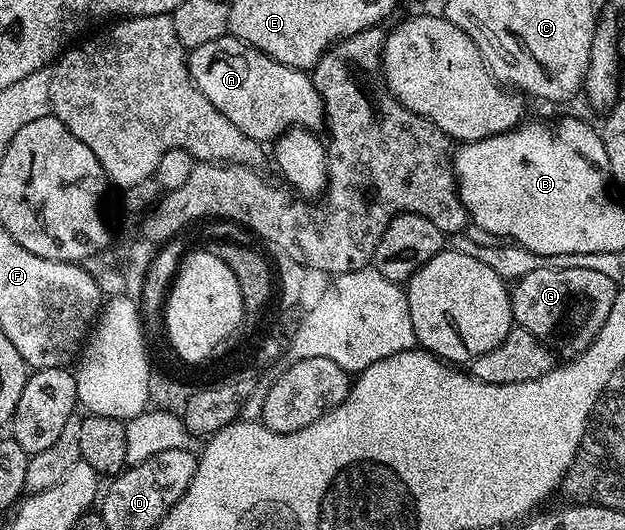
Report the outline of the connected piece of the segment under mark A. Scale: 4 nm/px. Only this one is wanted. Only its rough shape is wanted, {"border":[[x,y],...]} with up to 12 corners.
{"border":[[226,36],[188,51],[193,83],[269,144],[320,131],[304,70]]}

